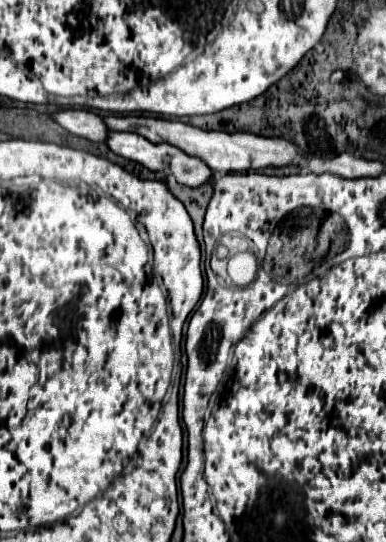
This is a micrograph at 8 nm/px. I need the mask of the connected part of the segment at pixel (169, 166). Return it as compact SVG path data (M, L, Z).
M109 131L109 137L107 137L105 143L109 145L109 149L115 155L121 155L121 157L131 159L135 163L141 163L143 167L147 167L151 171L165 171L165 173L175 175L175 179L181 185L199 187L199 185L207 183L209 177L211 177L211 169L205 167L205 163L201 159L191 157L191 155L183 153L181 149L177 149L177 147L173 147L169 143L151 143L151 141L145 141L145 137L141 137L137 133L117 133L117 131Z

